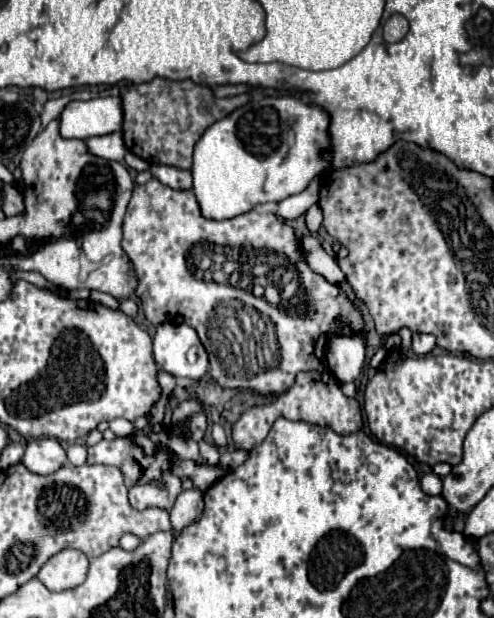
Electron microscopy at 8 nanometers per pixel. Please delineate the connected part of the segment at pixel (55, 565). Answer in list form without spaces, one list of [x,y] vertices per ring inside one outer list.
[[[61,550],[51,556],[43,568],[39,570],[37,578],[55,592],[75,588],[83,582],[89,570],[89,558],[81,550]]]

